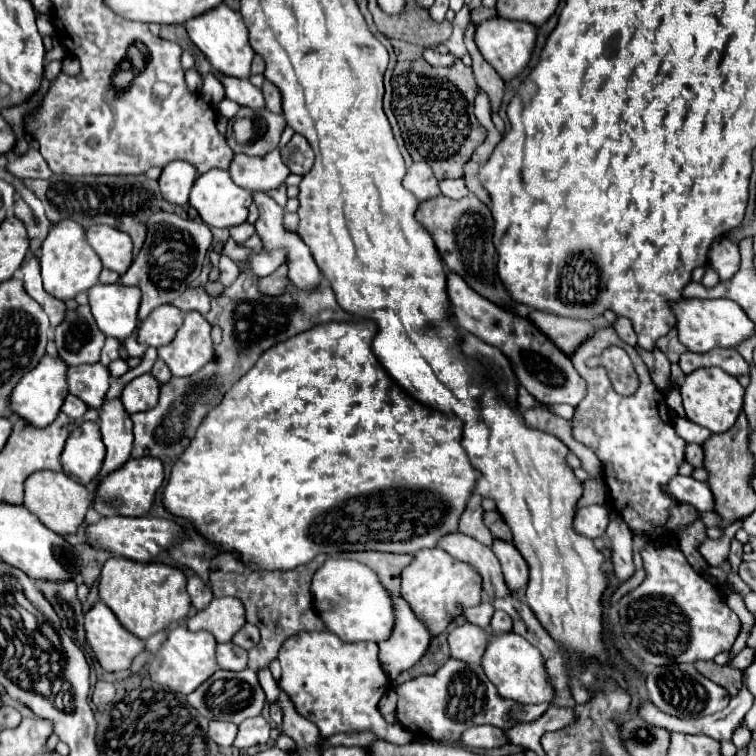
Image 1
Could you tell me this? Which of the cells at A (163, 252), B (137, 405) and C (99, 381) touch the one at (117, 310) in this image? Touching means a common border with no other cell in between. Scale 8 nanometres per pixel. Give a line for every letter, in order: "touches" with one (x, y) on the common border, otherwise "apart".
A: touches (141, 296)
B: apart
C: apart

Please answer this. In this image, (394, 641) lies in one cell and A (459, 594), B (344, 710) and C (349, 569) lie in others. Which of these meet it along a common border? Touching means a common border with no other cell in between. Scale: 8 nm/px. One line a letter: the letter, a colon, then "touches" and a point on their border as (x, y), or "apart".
A: touches (415, 615)
B: touches (380, 663)
C: touches (394, 618)

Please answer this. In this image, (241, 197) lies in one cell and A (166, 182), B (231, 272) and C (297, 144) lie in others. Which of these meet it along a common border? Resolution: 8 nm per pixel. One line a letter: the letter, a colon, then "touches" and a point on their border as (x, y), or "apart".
A: touches (190, 190)
B: apart
C: apart

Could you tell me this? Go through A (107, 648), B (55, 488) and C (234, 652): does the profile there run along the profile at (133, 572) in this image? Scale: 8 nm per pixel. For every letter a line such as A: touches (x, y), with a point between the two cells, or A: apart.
A: touches (120, 622)
B: apart
C: apart

